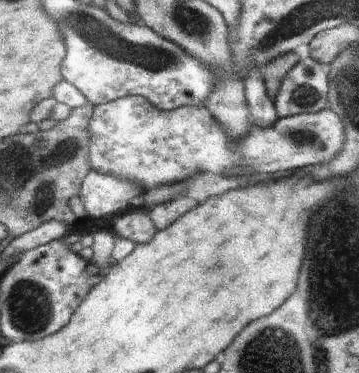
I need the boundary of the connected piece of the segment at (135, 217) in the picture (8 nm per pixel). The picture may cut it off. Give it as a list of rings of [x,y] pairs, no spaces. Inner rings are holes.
[[[145,208],[140,210],[132,210],[118,214],[117,219],[114,220],[114,232],[118,237],[123,239],[130,239],[136,243],[144,244],[152,240],[152,236],[158,232],[149,211]]]

